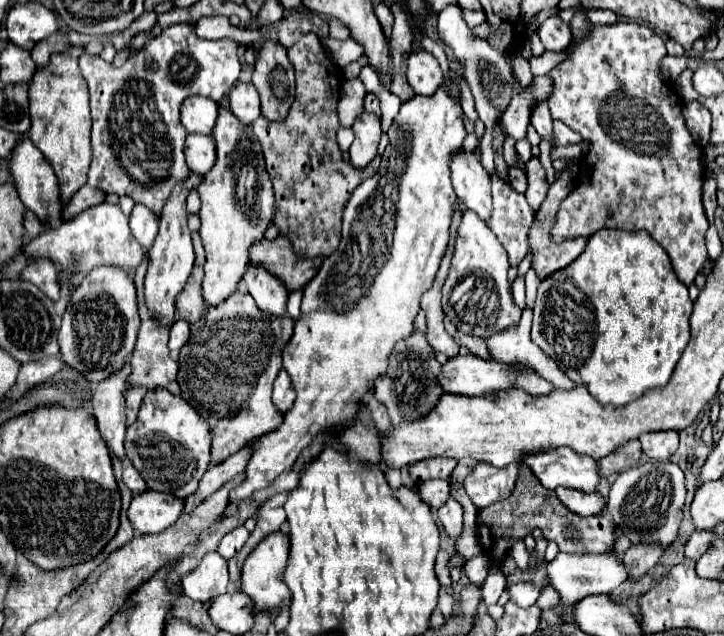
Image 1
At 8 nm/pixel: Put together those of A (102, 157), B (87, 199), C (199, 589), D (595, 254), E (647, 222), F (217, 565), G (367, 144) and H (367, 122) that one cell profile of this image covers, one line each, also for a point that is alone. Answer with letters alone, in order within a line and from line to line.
A
B
C F
D
E
G H

